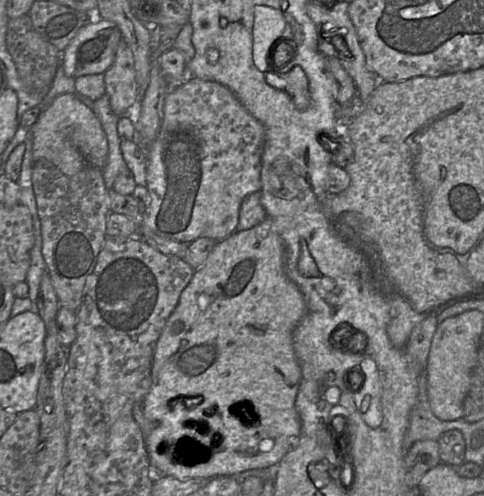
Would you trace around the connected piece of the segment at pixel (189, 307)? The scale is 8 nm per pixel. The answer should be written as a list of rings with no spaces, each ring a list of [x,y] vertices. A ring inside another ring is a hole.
[[[266,218],[255,227],[235,231],[225,239],[216,242],[204,264],[194,271],[189,284],[181,292],[179,302],[167,319],[156,344],[151,370],[151,386],[142,400],[144,417],[151,424],[151,431],[145,439],[145,445],[151,467],[157,475],[172,476],[179,480],[238,475],[244,471],[278,465],[285,454],[297,444],[301,422],[295,401],[302,370],[293,346],[293,331],[305,316],[307,307],[301,291],[287,277],[284,263],[283,240],[272,229],[271,219]],[[193,441],[204,444],[210,451],[191,451],[186,445],[193,444]]]

